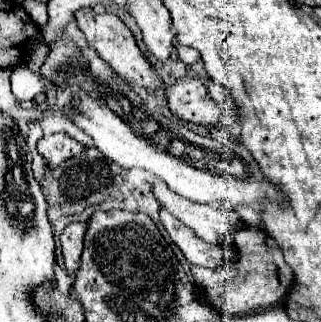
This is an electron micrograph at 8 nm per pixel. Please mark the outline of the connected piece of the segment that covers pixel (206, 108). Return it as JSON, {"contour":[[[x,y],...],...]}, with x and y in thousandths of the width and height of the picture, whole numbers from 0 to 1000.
{"contour":[[[561,242],[517,280],[523,335],[536,354],[561,360],[586,379],[617,379],[642,391],[717,391],[729,348],[698,342],[679,317],[648,292],[642,267],[617,242]]]}

